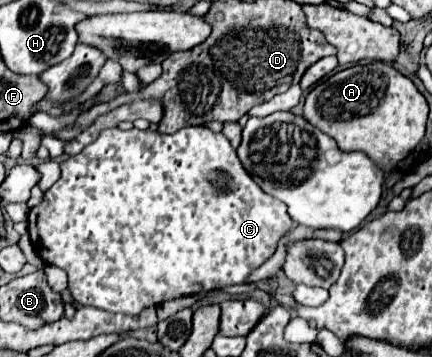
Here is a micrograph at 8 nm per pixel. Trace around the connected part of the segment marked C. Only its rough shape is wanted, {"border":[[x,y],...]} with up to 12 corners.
{"border":[[104,129],[28,213],[74,301],[244,283],[290,231],[222,133]]}

